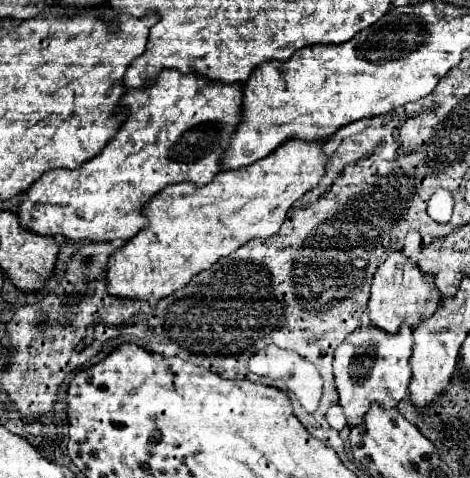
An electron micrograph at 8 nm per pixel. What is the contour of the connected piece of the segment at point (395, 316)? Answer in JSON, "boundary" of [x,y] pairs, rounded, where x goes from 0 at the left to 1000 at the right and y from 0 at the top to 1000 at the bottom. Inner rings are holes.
{"boundary":[[[836,523],[823,544],[802,561],[789,594],[789,619],[785,619],[785,665],[789,678],[819,690],[819,695],[845,695],[857,674],[870,682],[887,682],[896,665],[917,661],[934,640],[930,598],[921,594],[921,577],[904,577],[891,569],[891,556],[883,556],[857,523]]]}

